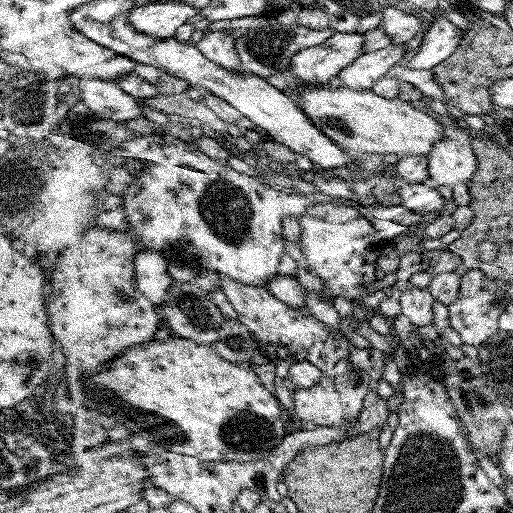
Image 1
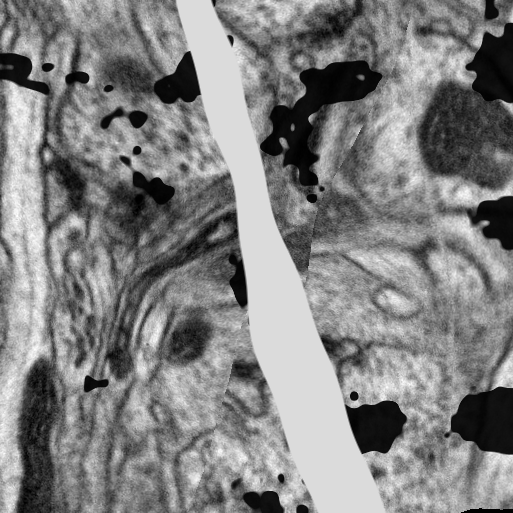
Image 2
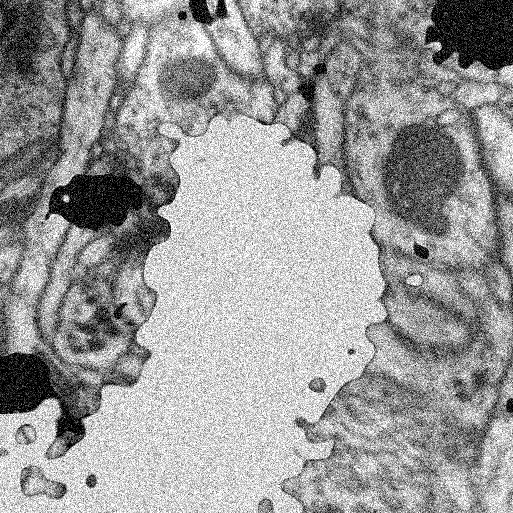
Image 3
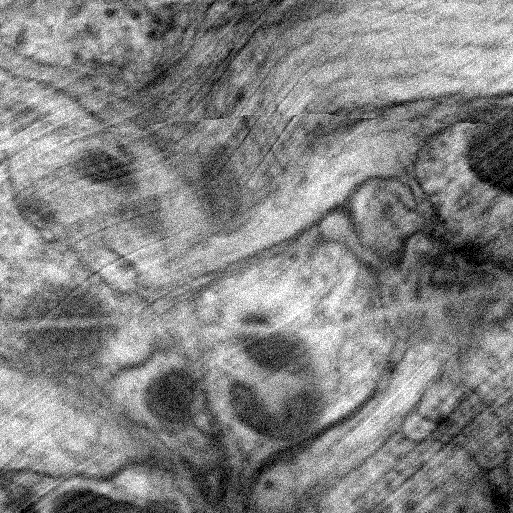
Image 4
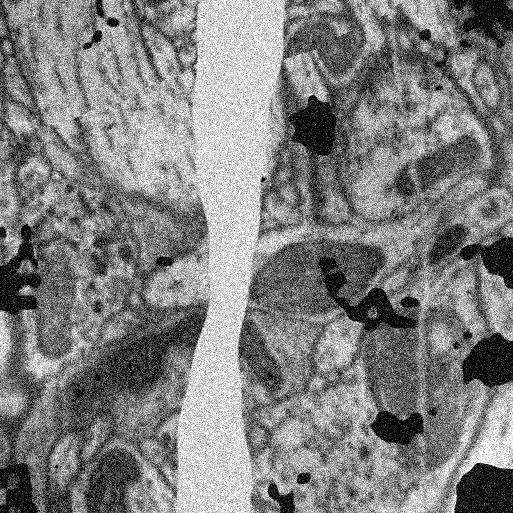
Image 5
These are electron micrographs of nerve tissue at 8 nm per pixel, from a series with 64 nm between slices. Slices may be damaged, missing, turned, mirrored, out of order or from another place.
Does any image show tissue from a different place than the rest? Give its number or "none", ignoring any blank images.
1

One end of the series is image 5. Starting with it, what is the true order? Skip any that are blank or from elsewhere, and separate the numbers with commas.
5, 4, 2, 3

